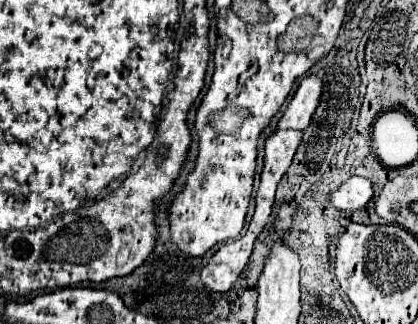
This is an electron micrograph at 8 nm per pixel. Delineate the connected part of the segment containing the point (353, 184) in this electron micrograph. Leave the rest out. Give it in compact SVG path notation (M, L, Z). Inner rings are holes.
M349 177L345 183L341 183L331 195L329 201L335 209L361 209L371 199L373 187L371 181L365 177Z

